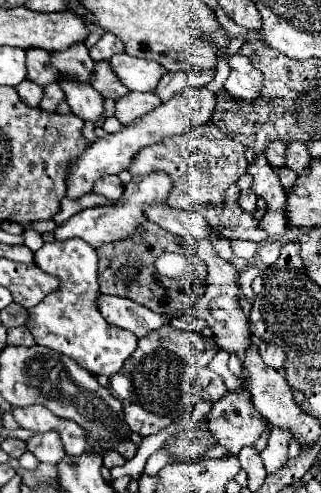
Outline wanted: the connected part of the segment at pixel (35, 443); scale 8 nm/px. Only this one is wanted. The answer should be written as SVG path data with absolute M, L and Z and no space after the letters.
M49 431L47 435L33 435L31 439L25 441L25 445L27 445L27 451L33 453L41 463L55 465L65 455L61 439L59 435L55 435L55 431Z

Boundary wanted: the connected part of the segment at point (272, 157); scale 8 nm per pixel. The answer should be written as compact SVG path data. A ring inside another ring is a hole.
M275 141L275 143L271 143L267 149L265 149L265 157L267 157L267 161L269 161L269 165L273 167L273 169L281 169L283 167L283 143L279 143L279 141Z

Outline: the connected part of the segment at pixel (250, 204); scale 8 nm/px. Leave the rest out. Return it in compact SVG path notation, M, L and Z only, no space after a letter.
M247 189L247 191L241 191L241 197L239 197L239 205L245 209L245 211L249 211L249 213L255 213L255 209L257 209L257 195L251 191L251 189Z

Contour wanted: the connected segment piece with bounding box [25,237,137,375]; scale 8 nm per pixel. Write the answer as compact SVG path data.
M79 237L51 241L35 253L35 265L61 279L61 287L47 295L35 311L27 313L25 325L35 343L69 355L93 375L115 375L123 367L125 359L135 351L137 337L131 335L131 331L107 323L103 315L99 315L99 309L95 309L95 299L99 297L95 249Z

